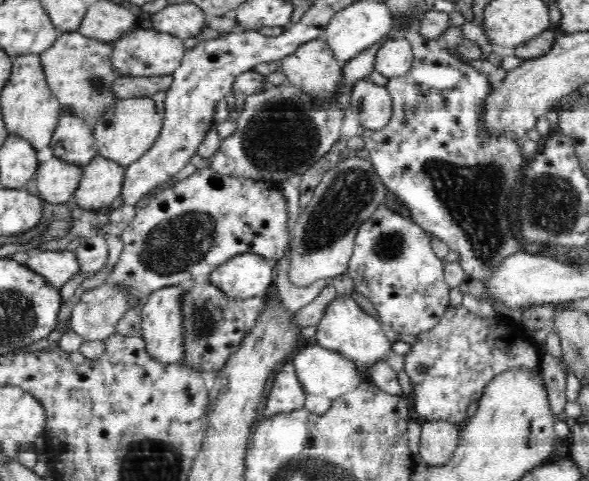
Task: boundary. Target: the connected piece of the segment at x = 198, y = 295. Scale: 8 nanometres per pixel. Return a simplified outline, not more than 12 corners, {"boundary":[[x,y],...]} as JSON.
{"boundary":[[218,286],[180,296],[181,364],[221,370],[243,342],[243,310]]}

